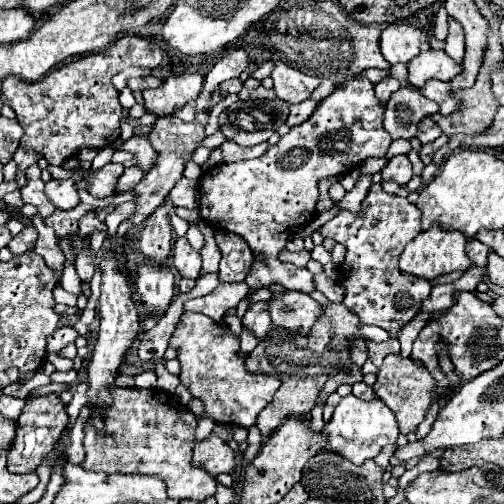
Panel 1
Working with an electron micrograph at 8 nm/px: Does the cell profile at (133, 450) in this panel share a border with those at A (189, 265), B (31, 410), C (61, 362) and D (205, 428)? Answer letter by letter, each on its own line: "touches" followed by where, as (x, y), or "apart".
A: apart
B: apart
C: apart
D: touches (195, 430)

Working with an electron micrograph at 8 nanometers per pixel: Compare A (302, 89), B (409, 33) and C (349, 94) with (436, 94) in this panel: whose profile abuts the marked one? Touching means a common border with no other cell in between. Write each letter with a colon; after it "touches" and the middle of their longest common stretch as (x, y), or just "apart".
A: apart
B: apart
C: apart

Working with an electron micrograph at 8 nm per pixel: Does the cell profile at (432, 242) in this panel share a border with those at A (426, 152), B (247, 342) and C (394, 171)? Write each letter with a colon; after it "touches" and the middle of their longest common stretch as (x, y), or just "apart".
A: apart
B: apart
C: apart

